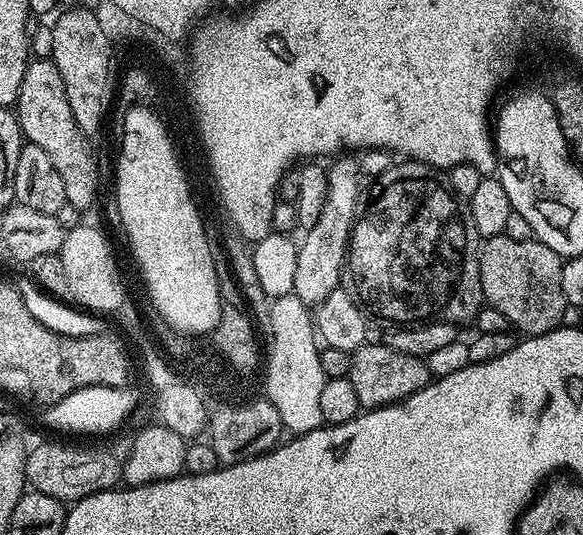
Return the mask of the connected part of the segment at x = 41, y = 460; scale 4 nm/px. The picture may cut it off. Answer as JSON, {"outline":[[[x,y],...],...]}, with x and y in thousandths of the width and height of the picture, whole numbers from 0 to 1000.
{"outline":[[[65,828],[45,847],[45,899],[57,916],[82,921],[96,929],[108,944],[125,944],[136,933],[151,929],[166,918],[185,918],[209,903],[209,865],[189,843],[173,843],[168,836],[118,836],[113,828]]]}

